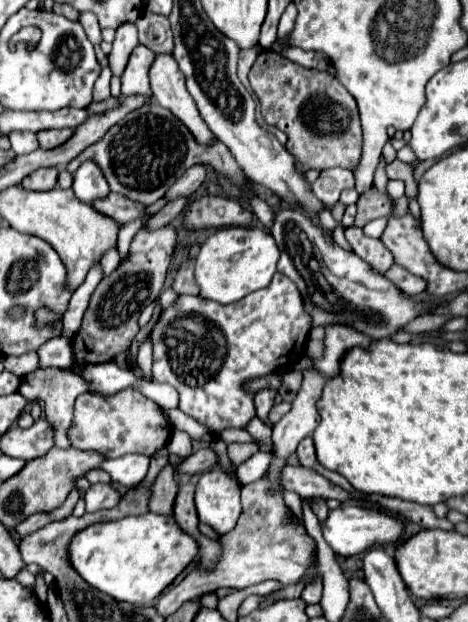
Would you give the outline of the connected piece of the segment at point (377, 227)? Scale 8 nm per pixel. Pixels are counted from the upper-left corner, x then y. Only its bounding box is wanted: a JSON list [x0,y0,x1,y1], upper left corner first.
[363,217,387,238]

